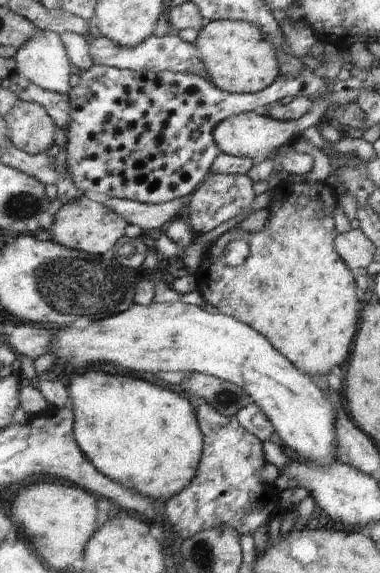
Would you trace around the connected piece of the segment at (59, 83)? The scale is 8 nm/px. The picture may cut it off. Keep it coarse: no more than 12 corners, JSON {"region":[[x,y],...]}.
{"region":[[58,32],[20,46],[17,70],[40,88],[70,96],[76,69]]}

